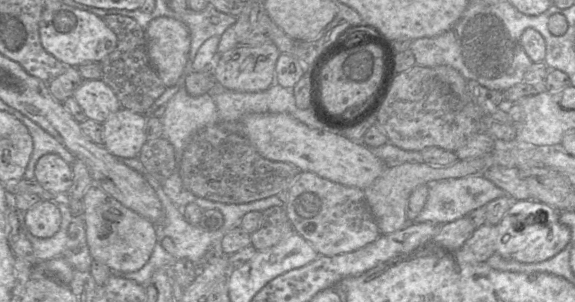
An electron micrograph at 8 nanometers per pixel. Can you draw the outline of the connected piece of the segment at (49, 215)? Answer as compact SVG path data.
M41 200L22 214L28 231L38 238L51 238L60 229L62 217L56 201Z

